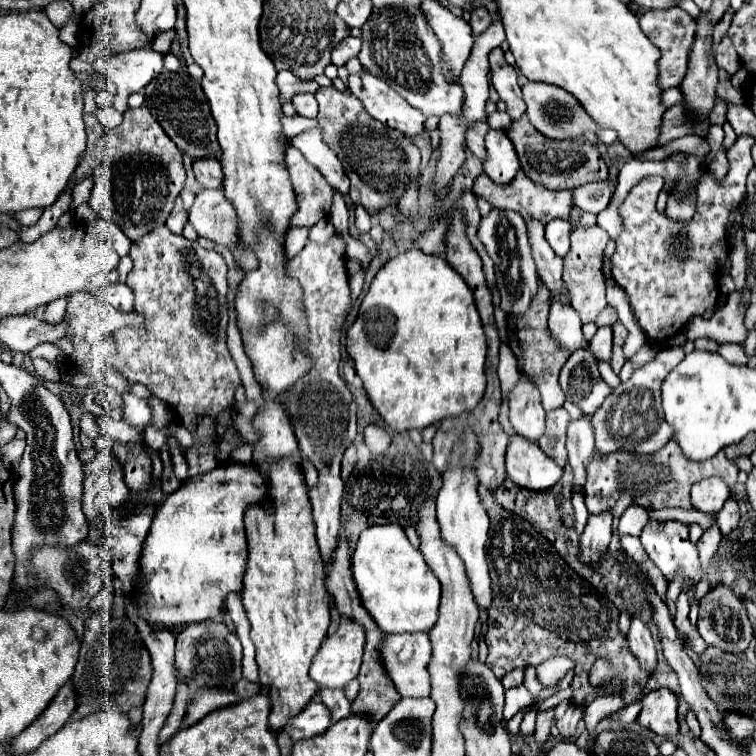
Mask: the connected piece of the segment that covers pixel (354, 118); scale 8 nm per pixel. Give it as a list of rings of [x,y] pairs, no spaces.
[[[330,85],[320,87],[314,95],[320,105],[318,125],[324,129],[324,141],[332,151],[336,151],[346,175],[350,177],[354,205],[362,205],[374,217],[378,211],[402,197],[412,177],[416,177],[416,183],[420,185],[420,149],[404,133],[372,119],[364,111],[360,99],[356,99],[348,89],[336,91]]]

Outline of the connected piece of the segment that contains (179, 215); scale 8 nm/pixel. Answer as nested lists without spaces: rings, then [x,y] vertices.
[[[178,197],[178,199],[176,199],[176,203],[174,203],[172,213],[168,215],[166,227],[168,227],[172,233],[180,235],[180,233],[182,233],[182,229],[184,229],[184,225],[186,225],[186,209],[184,209],[184,205],[182,205],[182,199]]]

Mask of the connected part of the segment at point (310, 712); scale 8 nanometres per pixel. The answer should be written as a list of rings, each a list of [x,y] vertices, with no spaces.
[[[312,701],[298,715],[288,719],[284,733],[288,733],[292,741],[300,741],[324,733],[328,725],[332,725],[328,709],[320,701]]]

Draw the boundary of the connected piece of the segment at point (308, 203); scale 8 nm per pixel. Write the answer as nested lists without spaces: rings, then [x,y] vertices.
[[[288,147],[286,165],[294,191],[298,195],[298,211],[292,217],[290,225],[312,227],[314,223],[330,215],[334,189],[316,171],[316,167],[312,167],[304,159],[304,155],[296,147]]]

